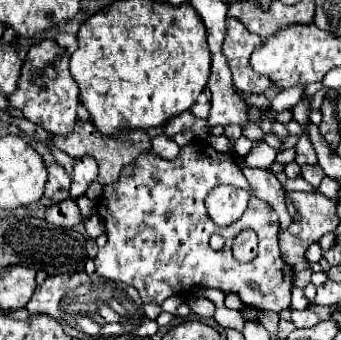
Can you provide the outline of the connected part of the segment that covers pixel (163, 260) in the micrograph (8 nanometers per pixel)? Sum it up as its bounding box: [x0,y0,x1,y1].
[95,139,293,311]

